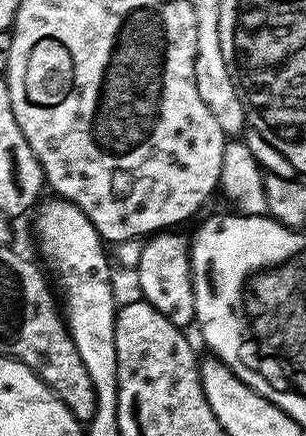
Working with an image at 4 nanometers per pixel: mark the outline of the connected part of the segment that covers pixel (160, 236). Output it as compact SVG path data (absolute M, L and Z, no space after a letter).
M176 229L158 231L147 240L140 251L140 260L136 263L136 283L140 286L139 294L144 302L154 305L162 317L166 317L174 326L188 329L193 326L196 310L194 309L194 285L190 266L190 239Z

